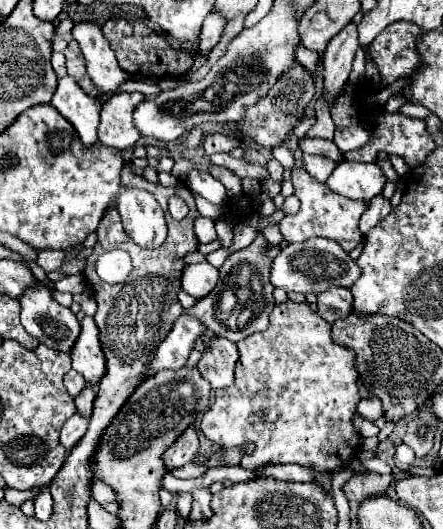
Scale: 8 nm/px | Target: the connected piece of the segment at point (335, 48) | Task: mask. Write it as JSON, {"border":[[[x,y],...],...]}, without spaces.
{"border":[[[352,22],[346,28],[342,28],[324,50],[324,56],[322,56],[322,64],[324,64],[322,96],[326,98],[326,102],[330,106],[344,92],[356,50],[358,50],[358,34],[356,34],[356,24],[352,24]]]}

